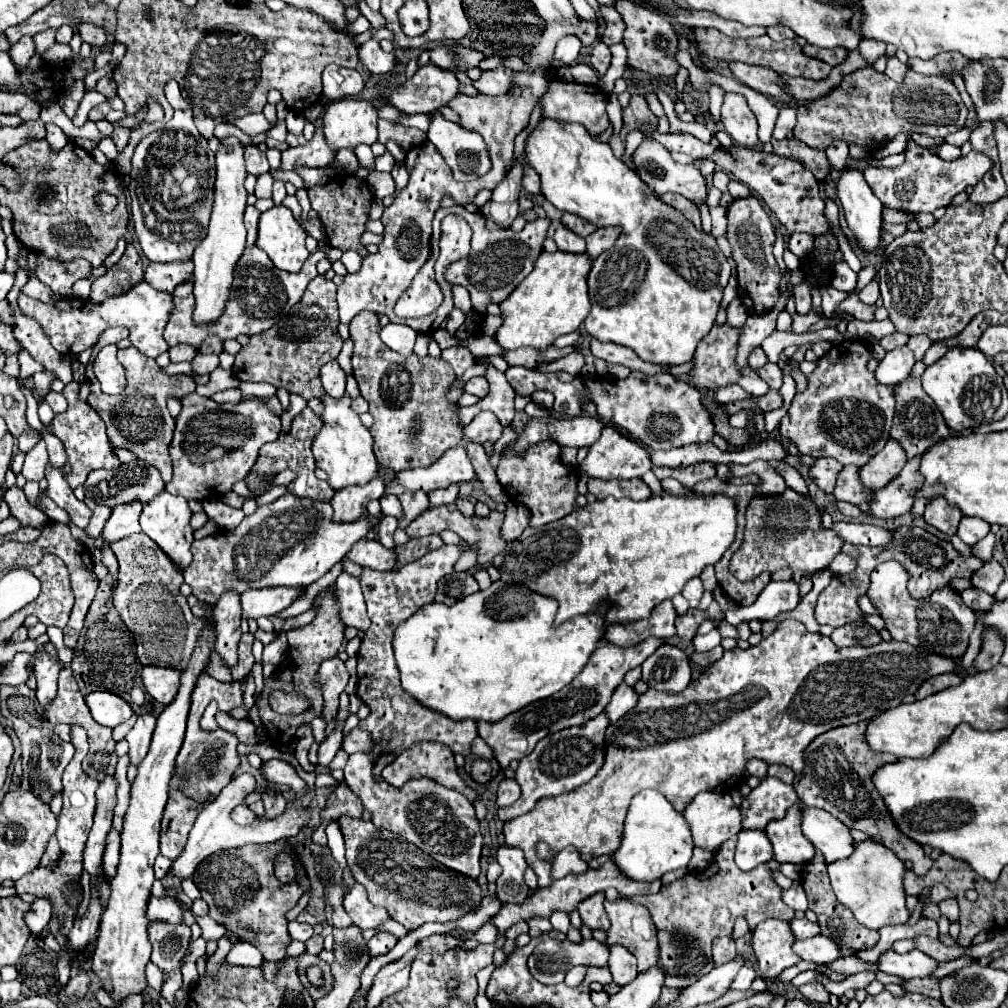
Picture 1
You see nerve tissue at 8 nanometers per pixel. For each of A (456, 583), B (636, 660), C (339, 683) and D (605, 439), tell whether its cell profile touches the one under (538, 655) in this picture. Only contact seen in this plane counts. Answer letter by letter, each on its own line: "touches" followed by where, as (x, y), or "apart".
A: touches (457, 599)
B: touches (545, 697)
C: apart
D: apart

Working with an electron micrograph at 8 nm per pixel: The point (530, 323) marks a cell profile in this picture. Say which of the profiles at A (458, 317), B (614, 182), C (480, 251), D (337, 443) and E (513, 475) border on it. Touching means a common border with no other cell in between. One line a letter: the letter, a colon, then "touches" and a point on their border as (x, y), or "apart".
A: apart
B: touches (588, 295)
C: touches (523, 279)
D: apart
E: apart

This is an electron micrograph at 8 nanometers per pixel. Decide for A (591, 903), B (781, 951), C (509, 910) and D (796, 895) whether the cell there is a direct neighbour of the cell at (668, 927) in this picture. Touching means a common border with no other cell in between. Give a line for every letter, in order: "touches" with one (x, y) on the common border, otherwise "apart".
A: apart
B: touches (769, 919)
C: touches (646, 894)
D: touches (785, 903)

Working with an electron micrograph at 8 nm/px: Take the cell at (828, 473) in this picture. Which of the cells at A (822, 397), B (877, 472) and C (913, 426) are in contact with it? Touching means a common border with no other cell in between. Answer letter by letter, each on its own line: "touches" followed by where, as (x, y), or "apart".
A: touches (831, 457)
B: apart
C: apart

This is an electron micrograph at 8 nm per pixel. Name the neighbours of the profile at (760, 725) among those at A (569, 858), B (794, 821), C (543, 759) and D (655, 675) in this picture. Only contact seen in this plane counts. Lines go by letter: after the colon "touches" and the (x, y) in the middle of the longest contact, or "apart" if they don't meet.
A: touches (560, 852)
B: apart
C: touches (573, 789)
D: touches (671, 692)

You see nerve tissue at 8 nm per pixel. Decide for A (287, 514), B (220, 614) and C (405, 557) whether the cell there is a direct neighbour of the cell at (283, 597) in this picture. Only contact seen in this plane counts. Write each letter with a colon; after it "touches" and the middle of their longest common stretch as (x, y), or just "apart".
A: touches (272, 587)
B: touches (240, 606)
C: apart

